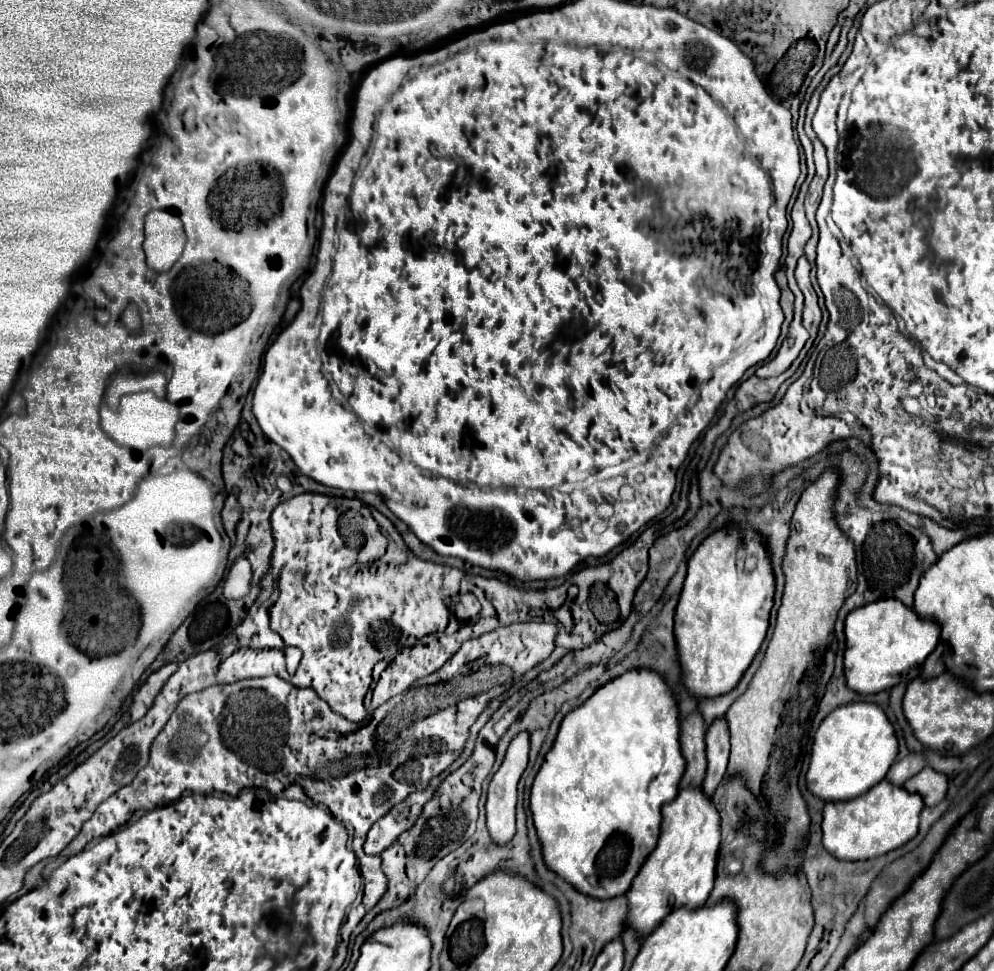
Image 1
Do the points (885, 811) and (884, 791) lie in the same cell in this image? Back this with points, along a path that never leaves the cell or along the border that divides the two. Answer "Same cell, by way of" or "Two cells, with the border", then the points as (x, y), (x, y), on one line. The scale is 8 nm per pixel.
Same cell, by way of (885, 801)

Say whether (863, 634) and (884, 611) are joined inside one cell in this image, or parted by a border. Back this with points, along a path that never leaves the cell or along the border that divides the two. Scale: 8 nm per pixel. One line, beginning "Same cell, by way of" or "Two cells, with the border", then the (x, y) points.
Same cell, by way of (882, 632)

